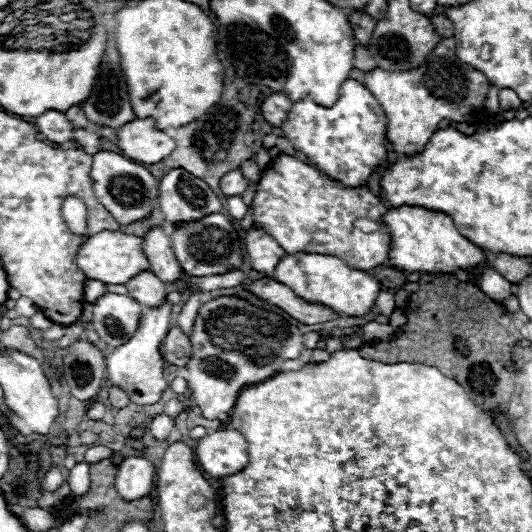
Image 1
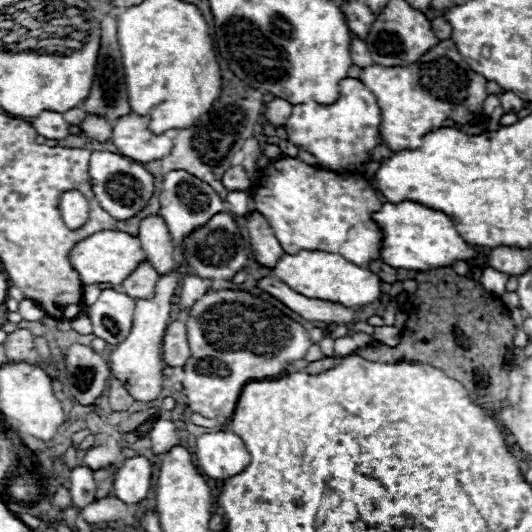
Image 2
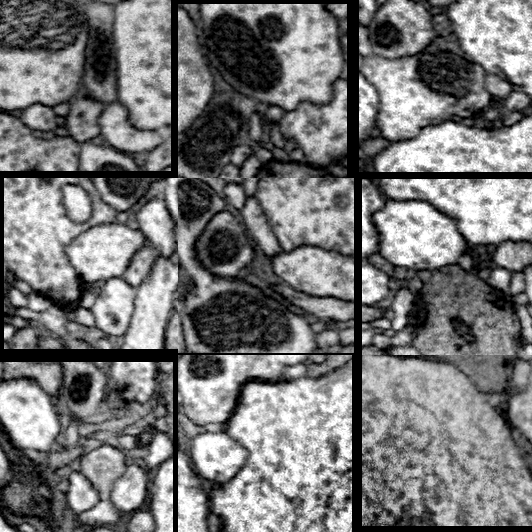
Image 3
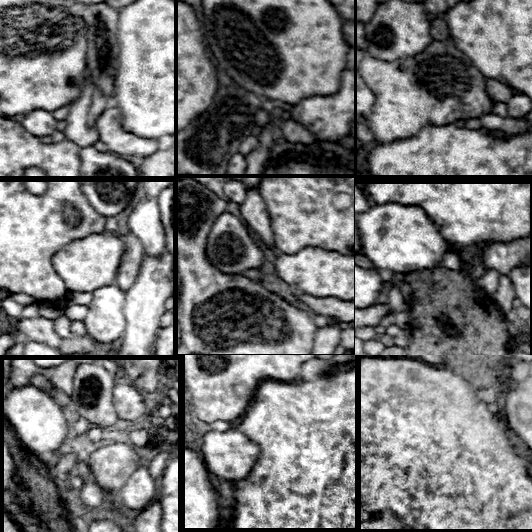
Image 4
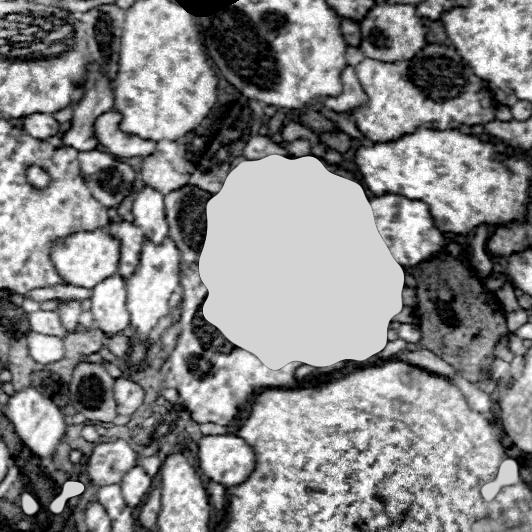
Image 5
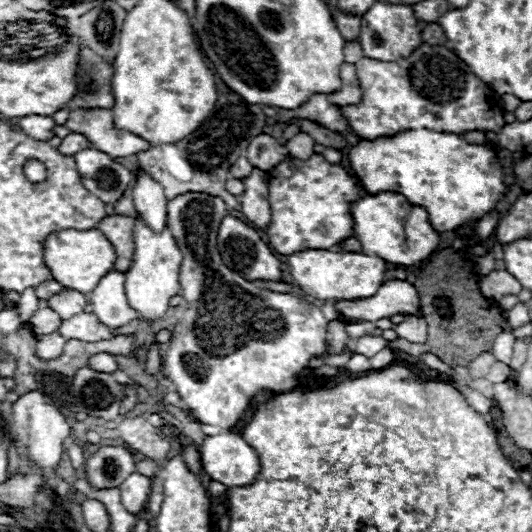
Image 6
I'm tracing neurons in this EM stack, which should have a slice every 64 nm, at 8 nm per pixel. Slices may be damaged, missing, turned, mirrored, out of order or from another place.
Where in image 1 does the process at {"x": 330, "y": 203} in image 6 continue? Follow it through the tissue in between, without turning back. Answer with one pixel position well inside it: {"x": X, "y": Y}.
{"x": 305, "y": 212}

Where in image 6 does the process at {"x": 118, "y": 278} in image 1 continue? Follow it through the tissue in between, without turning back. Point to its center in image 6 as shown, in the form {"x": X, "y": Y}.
{"x": 77, "y": 258}

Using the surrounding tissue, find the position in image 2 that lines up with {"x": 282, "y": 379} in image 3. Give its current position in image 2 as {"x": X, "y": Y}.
{"x": 286, "y": 379}

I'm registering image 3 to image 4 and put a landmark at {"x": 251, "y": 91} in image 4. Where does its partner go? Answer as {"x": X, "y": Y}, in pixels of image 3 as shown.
{"x": 245, "y": 99}

